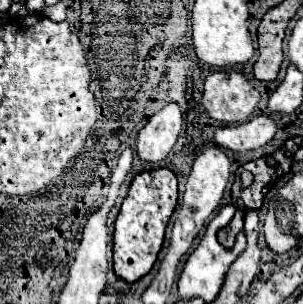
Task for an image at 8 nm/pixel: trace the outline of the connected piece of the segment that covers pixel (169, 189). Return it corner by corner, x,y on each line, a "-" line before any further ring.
160,167
138,173
134,177
128,189
128,197
124,199
118,219
114,223
114,271
118,277
132,283
152,269
164,241
164,229
176,205
178,205
178,187
174,171

